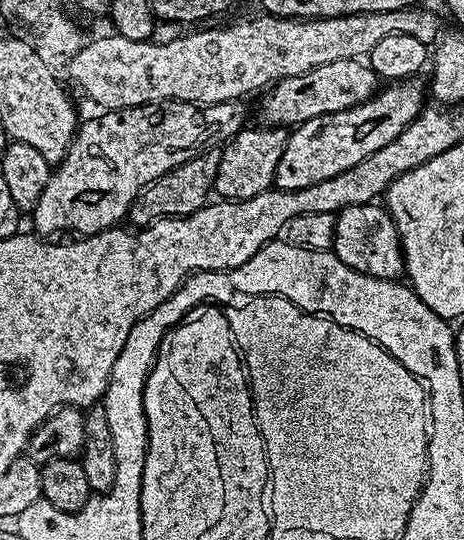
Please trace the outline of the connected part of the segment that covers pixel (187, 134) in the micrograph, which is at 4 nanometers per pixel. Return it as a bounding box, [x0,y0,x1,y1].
[30,100,245,236]

